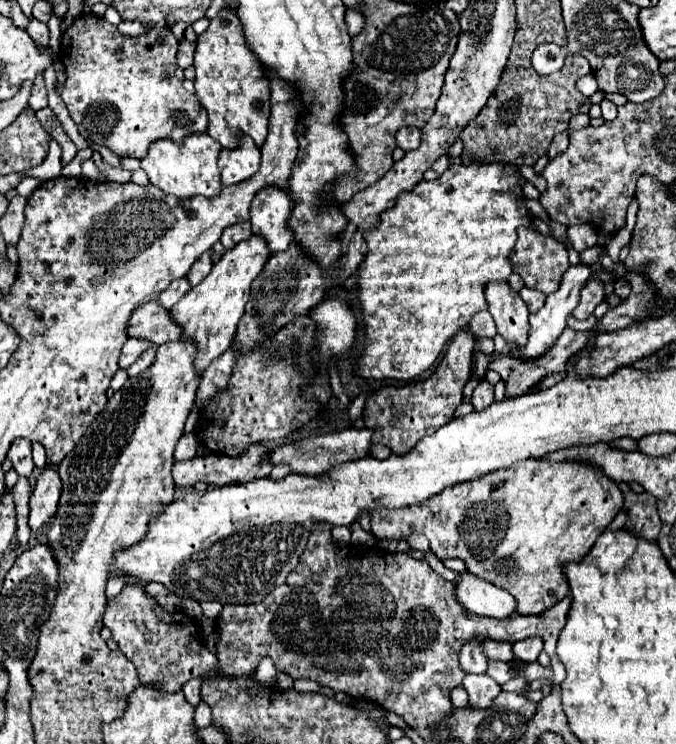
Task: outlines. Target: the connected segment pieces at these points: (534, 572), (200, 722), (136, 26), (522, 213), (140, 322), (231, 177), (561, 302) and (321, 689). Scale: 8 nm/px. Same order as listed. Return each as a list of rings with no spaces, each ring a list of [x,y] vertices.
[[[529,459],[525,463],[515,463],[513,467],[481,475],[481,479],[447,487],[441,495],[433,495],[433,499],[413,507],[401,507],[397,511],[381,507],[371,513],[371,533],[377,539],[405,539],[411,533],[421,533],[429,539],[431,551],[439,559],[463,559],[467,571],[509,591],[517,599],[515,611],[519,615],[535,615],[569,595],[563,565],[569,561],[579,563],[619,511],[621,491],[617,483],[597,467],[589,467],[585,463],[545,463],[543,459]]]
[[[199,703],[199,707],[195,709],[193,725],[195,725],[195,727],[209,727],[209,719],[211,719],[211,715],[209,715],[209,709],[207,709],[203,703]]]
[[[121,21],[118,24],[117,29],[120,33],[123,33],[124,35],[136,37],[140,34],[146,33],[146,31],[150,30],[152,27],[152,24],[147,24],[146,29],[146,26],[138,21]]]
[[[451,163],[435,181],[421,181],[413,191],[400,194],[397,205],[381,215],[381,223],[363,233],[369,251],[359,265],[357,293],[361,311],[365,313],[367,333],[365,355],[353,365],[357,377],[375,381],[417,379],[435,363],[447,339],[461,331],[477,311],[487,309],[483,295],[485,283],[491,279],[509,279],[509,251],[513,251],[513,243],[517,241],[517,227],[533,227],[519,179],[519,169],[509,163]]]
[[[157,301],[145,303],[145,307],[137,307],[137,311],[133,311],[127,325],[127,335],[145,339],[155,347],[179,339],[177,327],[169,323],[169,311],[161,311]]]
[[[241,139],[241,147],[233,151],[221,149],[219,153],[219,171],[221,171],[221,183],[223,185],[235,185],[251,175],[257,173],[259,169],[259,159],[261,153],[249,139]]]
[[[571,265],[569,267],[569,271],[563,275],[559,291],[549,293],[543,309],[539,309],[537,313],[533,313],[529,317],[529,339],[527,339],[527,345],[523,345],[521,349],[517,349],[517,357],[519,359],[523,359],[523,361],[539,359],[539,357],[543,357],[555,345],[557,337],[565,329],[565,321],[567,321],[569,313],[579,303],[579,291],[581,291],[581,287],[585,287],[585,279],[589,279],[589,275],[591,275],[591,269],[587,265]]]
[[[300,679],[294,682],[294,688],[303,693],[321,693],[322,695],[327,695],[327,697],[333,697],[335,692],[328,687],[320,686],[317,682]]]

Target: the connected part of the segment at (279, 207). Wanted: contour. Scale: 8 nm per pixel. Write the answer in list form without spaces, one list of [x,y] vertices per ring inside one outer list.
[[[265,187],[251,203],[251,229],[253,235],[265,239],[271,255],[285,251],[293,239],[289,231],[291,201],[283,189]]]

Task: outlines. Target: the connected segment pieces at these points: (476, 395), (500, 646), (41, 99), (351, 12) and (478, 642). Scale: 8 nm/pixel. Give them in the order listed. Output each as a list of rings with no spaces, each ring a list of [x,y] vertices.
[[[479,381],[479,385],[475,387],[473,391],[473,397],[471,397],[471,403],[477,411],[489,407],[493,403],[493,385],[489,385],[487,381]]]
[[[489,639],[485,641],[485,655],[491,659],[499,659],[499,661],[511,661],[513,659],[513,643],[509,641],[495,641]]]
[[[37,77],[33,81],[33,93],[29,97],[29,107],[33,107],[35,111],[47,107],[47,87],[45,87],[43,77]]]
[[[347,9],[345,13],[347,13],[347,15],[345,15],[347,31],[349,31],[349,35],[353,37],[353,35],[359,33],[359,29],[361,29],[361,25],[363,25],[363,15],[361,15],[357,9]]]
[[[473,637],[461,649],[459,661],[461,661],[461,667],[467,671],[467,674],[483,674],[487,671],[487,659],[481,650],[483,641],[485,641],[485,637]]]

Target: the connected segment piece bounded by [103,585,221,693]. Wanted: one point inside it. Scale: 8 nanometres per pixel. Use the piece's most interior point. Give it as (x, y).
(167, 650)

